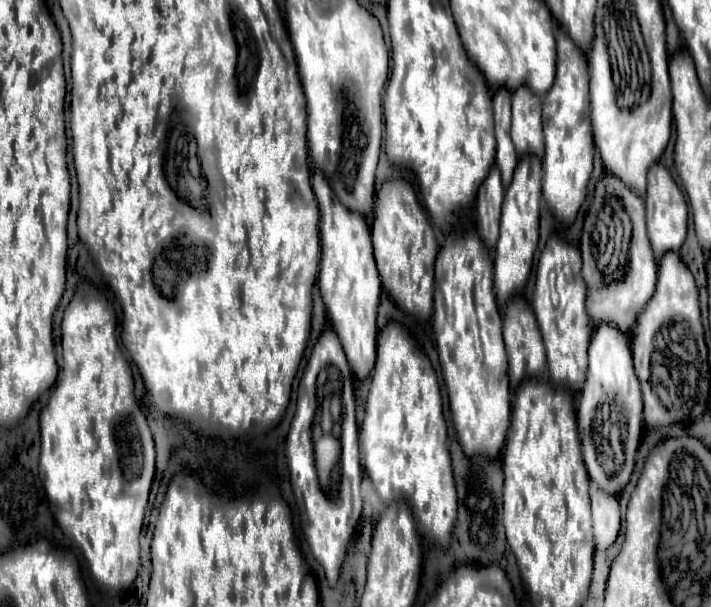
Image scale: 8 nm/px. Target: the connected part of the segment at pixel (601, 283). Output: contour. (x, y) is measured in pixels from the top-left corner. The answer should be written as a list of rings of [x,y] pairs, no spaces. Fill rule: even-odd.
[[[605,175],[603,181],[599,181],[597,189],[601,189],[599,193],[609,193],[605,197],[609,199],[617,199],[627,195],[625,201],[625,211],[631,217],[633,223],[633,237],[631,237],[631,249],[629,249],[629,267],[627,267],[627,275],[623,281],[613,281],[613,283],[605,283],[603,275],[599,275],[599,271],[595,273],[595,257],[591,251],[591,225],[587,223],[583,229],[583,237],[581,237],[581,253],[583,253],[583,279],[587,283],[587,313],[591,317],[591,321],[595,325],[615,325],[621,333],[629,333],[637,321],[637,315],[641,313],[641,309],[647,305],[647,301],[653,297],[655,293],[655,281],[657,281],[657,263],[649,245],[649,237],[647,237],[647,225],[645,225],[645,205],[643,199],[639,195],[635,195],[631,189],[627,189],[621,181],[617,181],[611,175]]]

